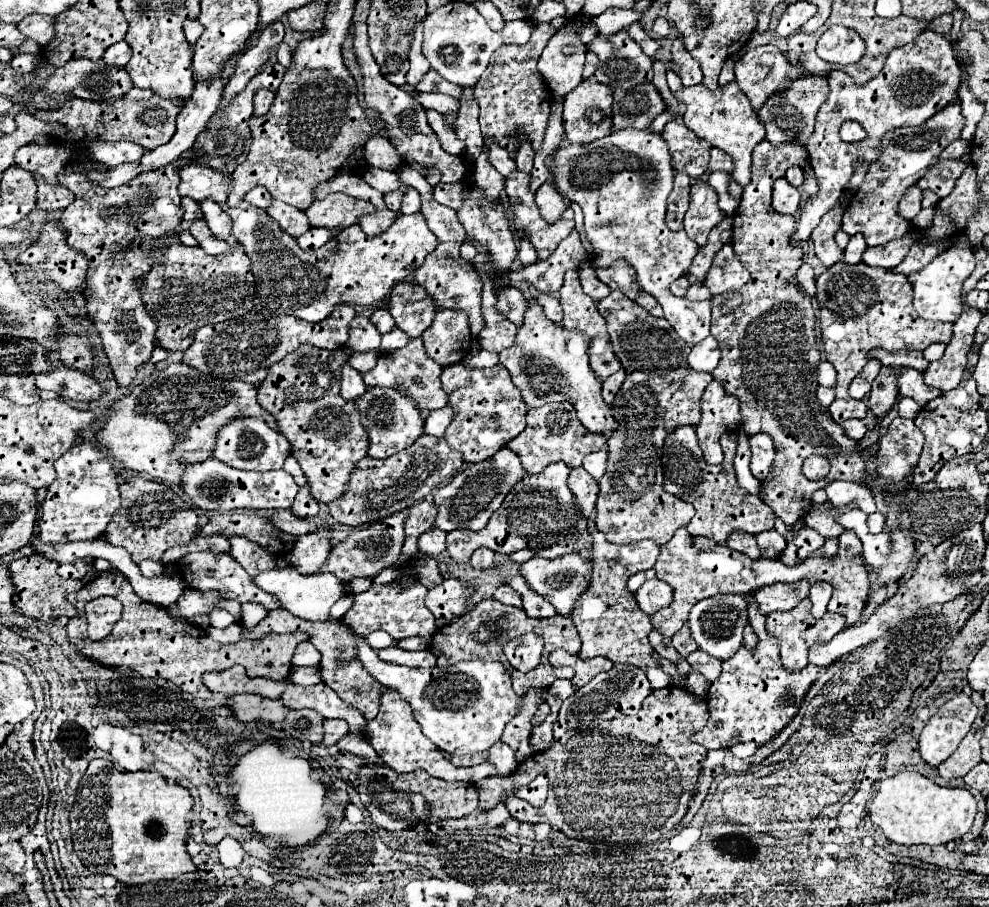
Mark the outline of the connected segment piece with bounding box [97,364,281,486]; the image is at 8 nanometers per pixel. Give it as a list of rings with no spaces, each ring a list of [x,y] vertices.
[[[171,364],[169,368],[155,370],[149,378],[145,378],[139,386],[133,386],[129,394],[119,398],[107,410],[101,430],[97,430],[97,440],[109,450],[109,456],[125,464],[125,468],[141,472],[141,474],[149,474],[153,480],[171,486],[171,484],[181,484],[181,476],[187,466],[195,462],[203,462],[211,456],[217,430],[237,416],[259,416],[275,432],[281,432],[275,418],[271,418],[271,414],[267,414],[267,410],[259,406],[257,388],[253,384],[245,384],[241,380],[225,382],[225,380],[201,374],[191,366]]]

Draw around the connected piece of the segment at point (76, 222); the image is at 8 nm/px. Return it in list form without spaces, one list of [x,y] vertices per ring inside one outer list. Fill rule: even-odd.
[[[187,152],[171,166],[139,174],[139,178],[117,188],[95,186],[79,166],[73,166],[71,170],[63,168],[57,174],[57,180],[75,194],[75,200],[61,214],[61,226],[67,234],[67,244],[79,250],[89,262],[87,282],[83,286],[87,316],[103,340],[103,348],[119,386],[131,384],[137,374],[137,364],[149,362],[155,348],[157,324],[143,306],[139,278],[143,278],[155,262],[163,262],[167,250],[161,250],[157,242],[167,234],[175,234],[177,226],[183,222],[177,172],[185,164],[203,164],[203,156]],[[115,206],[119,206],[123,214],[115,214],[115,218],[103,216],[105,210],[113,210]]]

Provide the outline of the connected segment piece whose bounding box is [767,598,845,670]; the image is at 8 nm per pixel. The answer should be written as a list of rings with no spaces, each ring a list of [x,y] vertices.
[[[805,598],[805,602],[799,602],[799,606],[795,606],[789,612],[771,612],[767,616],[767,632],[773,638],[779,640],[781,662],[789,670],[805,668],[809,664],[807,662],[809,646],[813,646],[817,642],[831,640],[839,630],[843,630],[843,626],[845,626],[845,618],[841,614],[835,614],[835,612],[825,612],[823,618],[813,618],[813,614],[811,614],[811,600],[809,598]]]

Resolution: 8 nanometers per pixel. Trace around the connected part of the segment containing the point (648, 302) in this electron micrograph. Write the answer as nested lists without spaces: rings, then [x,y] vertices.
[[[639,290],[639,294],[637,294],[637,302],[639,302],[645,310],[649,310],[653,316],[663,316],[663,310],[661,310],[659,302],[657,302],[651,294],[647,294],[645,290]]]

